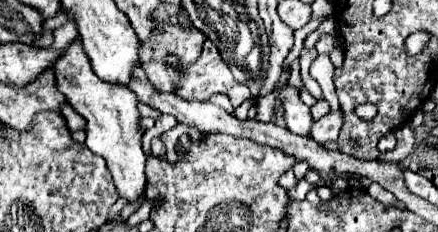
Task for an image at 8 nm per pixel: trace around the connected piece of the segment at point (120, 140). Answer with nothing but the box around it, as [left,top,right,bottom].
[53,38,145,202]

